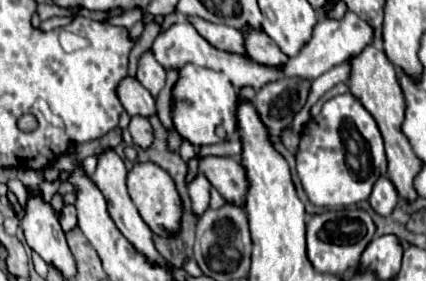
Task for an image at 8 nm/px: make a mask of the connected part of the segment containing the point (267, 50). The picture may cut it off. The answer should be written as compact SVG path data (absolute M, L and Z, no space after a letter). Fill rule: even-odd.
M241 28L241 34L245 38L247 56L253 58L255 62L267 66L281 66L287 62L287 56L277 48L277 44L263 30Z

